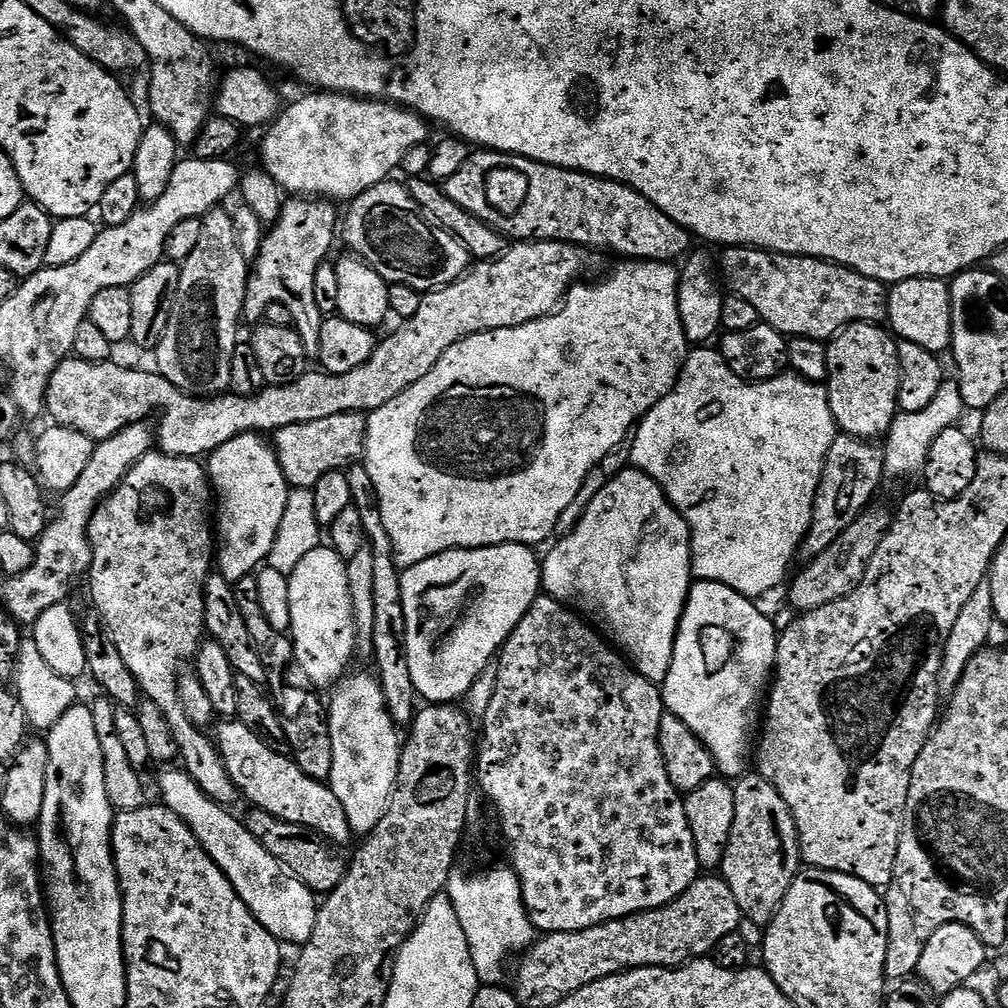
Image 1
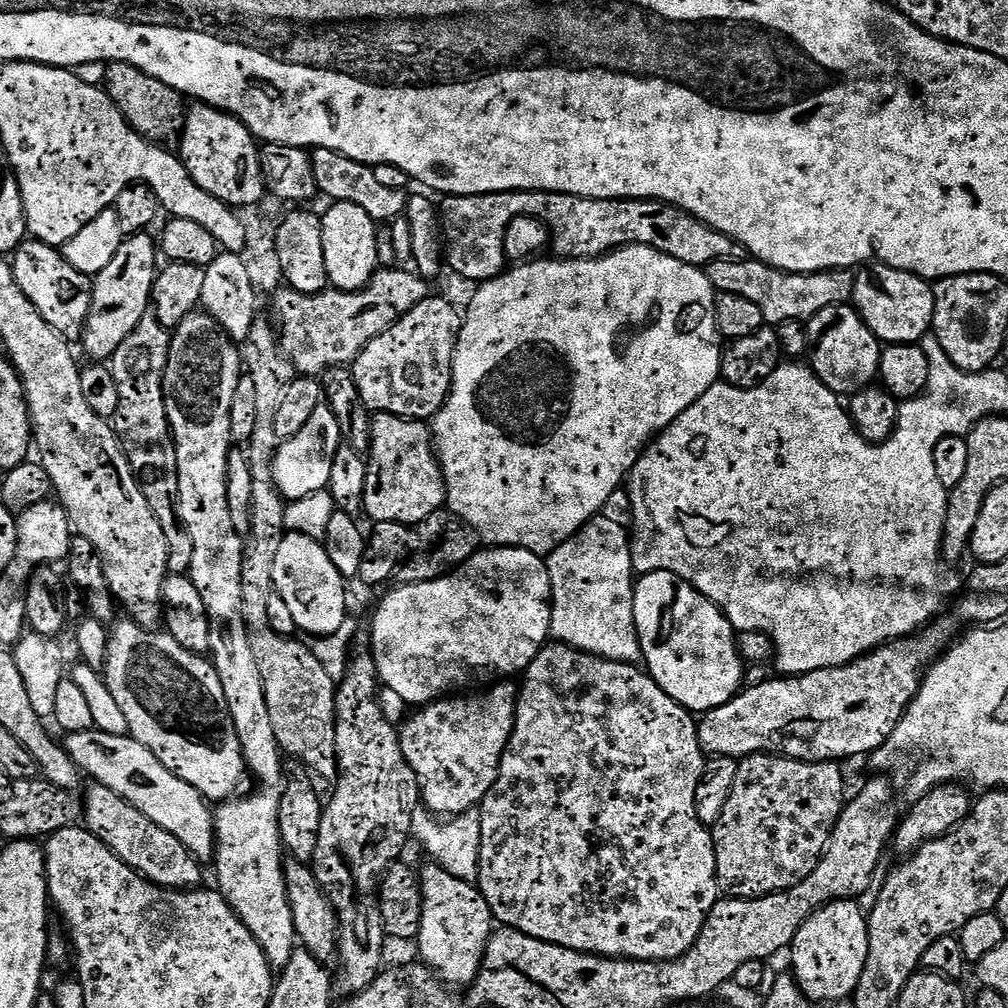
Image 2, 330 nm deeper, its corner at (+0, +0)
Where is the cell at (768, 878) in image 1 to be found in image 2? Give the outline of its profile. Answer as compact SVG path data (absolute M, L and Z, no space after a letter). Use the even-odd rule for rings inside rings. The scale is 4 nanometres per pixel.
M775 754L745 756L739 761L734 790L730 790L726 810L722 810L722 818L718 818L711 829L716 847L716 881L725 897L757 900L759 896L787 892L812 873L846 803L840 768L836 762L790 760Z

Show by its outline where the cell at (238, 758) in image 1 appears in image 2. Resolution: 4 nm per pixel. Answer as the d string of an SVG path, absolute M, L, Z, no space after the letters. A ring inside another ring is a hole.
M124 618L111 625L102 675L122 714L126 714L128 735L146 746L146 750L150 750L150 754L166 766L166 770L194 786L194 790L198 790L209 802L233 799L241 791L239 788L246 777L244 755L238 742L238 730L234 730L234 718L230 718L230 710L226 706L222 682L211 659L178 646L167 631L144 628Z

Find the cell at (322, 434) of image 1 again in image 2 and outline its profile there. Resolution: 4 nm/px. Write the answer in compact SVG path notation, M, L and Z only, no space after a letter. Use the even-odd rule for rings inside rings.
M375 413L371 417L371 440L366 459L368 473L363 515L369 516L369 521L415 526L445 507L448 488L436 457L432 429L425 421Z

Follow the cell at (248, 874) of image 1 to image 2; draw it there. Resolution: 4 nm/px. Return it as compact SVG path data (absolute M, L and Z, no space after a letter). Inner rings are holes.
M70 732L66 736L66 749L70 758L85 777L95 783L114 790L126 802L130 802L150 822L162 826L162 830L170 830L186 850L196 857L197 861L211 861L216 851L216 822L209 801L201 796L194 786L182 782L146 746L142 746L131 736L115 736L105 732Z

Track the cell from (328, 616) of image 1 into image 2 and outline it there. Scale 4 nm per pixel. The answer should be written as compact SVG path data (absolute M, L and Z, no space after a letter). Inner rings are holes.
M297 532L284 535L282 546L278 546L278 554L274 557L275 595L286 602L301 633L309 632L312 638L333 636L345 624L349 617L344 584L345 577L334 570L334 562L330 562L330 554L326 554L321 541L306 538Z

